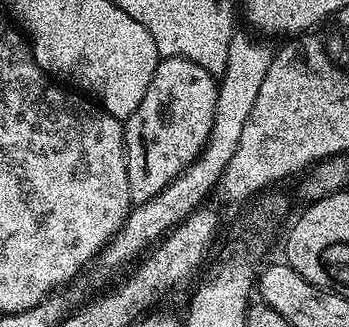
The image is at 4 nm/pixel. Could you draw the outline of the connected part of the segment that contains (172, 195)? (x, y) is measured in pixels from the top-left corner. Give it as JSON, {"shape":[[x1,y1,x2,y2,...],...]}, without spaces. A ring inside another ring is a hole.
{"shape":[[242,29,235,30,228,45,228,65,218,83,212,131,208,133,202,152,164,189,160,189,160,193,152,197,152,201,131,206,130,214,123,221,121,229,102,248,96,260,97,266,102,266,106,271,114,271,117,267,124,266,130,258,133,260,147,245,165,236,166,232,178,223,183,223,195,208,207,200,205,198,209,195,210,189,219,184,224,169,228,167,228,161,232,159,232,153,236,153,244,121,248,121,248,113,252,113,252,105,256,105,256,93,260,93,260,85,268,73,268,65,272,65,275,57,272,47,270,51,268,44,261,43,266,41,250,35,245,35]]}

